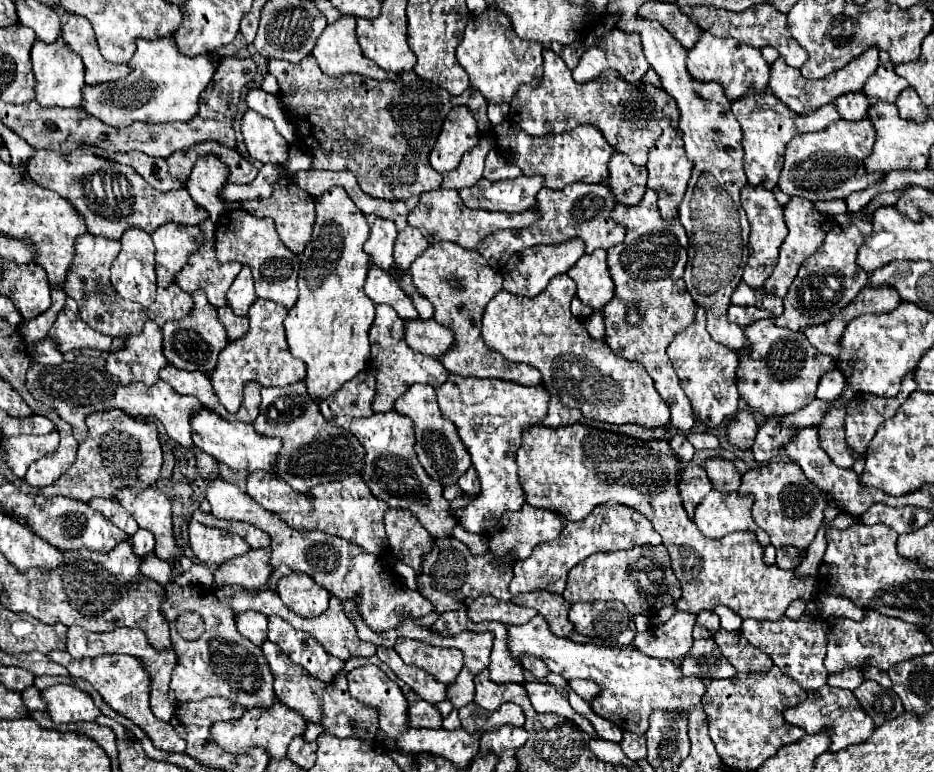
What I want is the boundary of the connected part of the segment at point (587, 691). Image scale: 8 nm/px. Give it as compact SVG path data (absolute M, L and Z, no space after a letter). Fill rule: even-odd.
M568 680L568 686L578 694L578 696L582 696L586 702L590 702L600 690L598 690L598 686L594 684L594 682L590 682L590 680Z

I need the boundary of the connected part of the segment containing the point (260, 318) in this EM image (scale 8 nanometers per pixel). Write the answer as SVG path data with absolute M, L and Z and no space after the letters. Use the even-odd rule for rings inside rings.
M258 298L252 304L248 318L250 318L248 334L244 338L238 338L236 342L230 342L220 352L218 364L210 374L214 392L228 412L236 412L240 408L244 384L250 380L256 380L262 386L288 386L292 382L304 380L304 362L294 358L286 344L286 332L282 324L286 318L286 308L272 300Z

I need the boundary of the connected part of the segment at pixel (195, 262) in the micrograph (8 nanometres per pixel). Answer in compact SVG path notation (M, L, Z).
M214 242L204 244L196 254L192 254L176 276L176 284L188 294L202 290L212 306L226 306L226 292L240 272L242 264L238 262L218 262L214 254Z

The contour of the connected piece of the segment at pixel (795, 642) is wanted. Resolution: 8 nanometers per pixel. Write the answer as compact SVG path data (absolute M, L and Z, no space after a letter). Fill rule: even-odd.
M800 616L798 620L782 618L778 622L768 622L768 620L754 620L748 618L742 622L742 634L744 638L766 652L772 662L790 678L794 678L804 690L818 690L820 686L826 684L828 672L822 664L826 656L826 632L822 628L822 620L814 616Z

